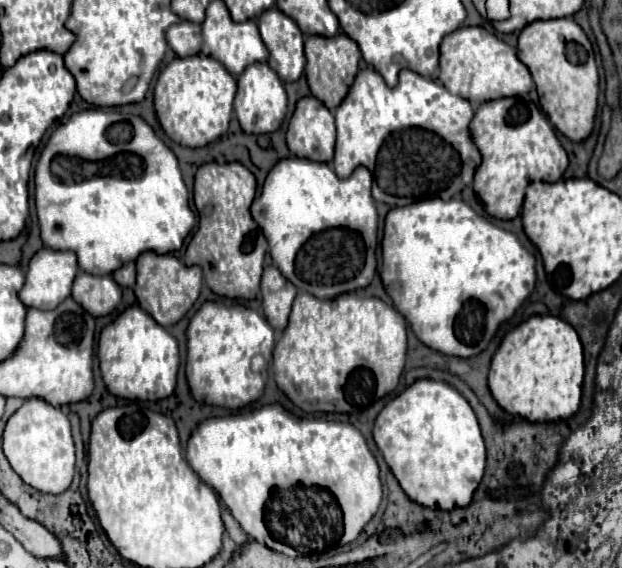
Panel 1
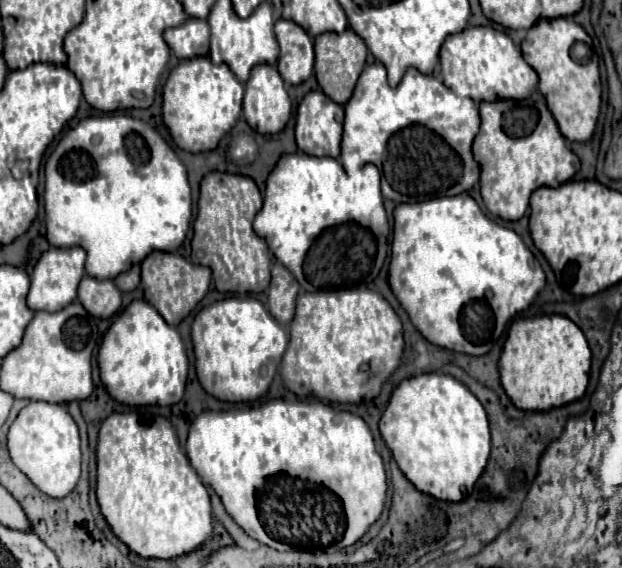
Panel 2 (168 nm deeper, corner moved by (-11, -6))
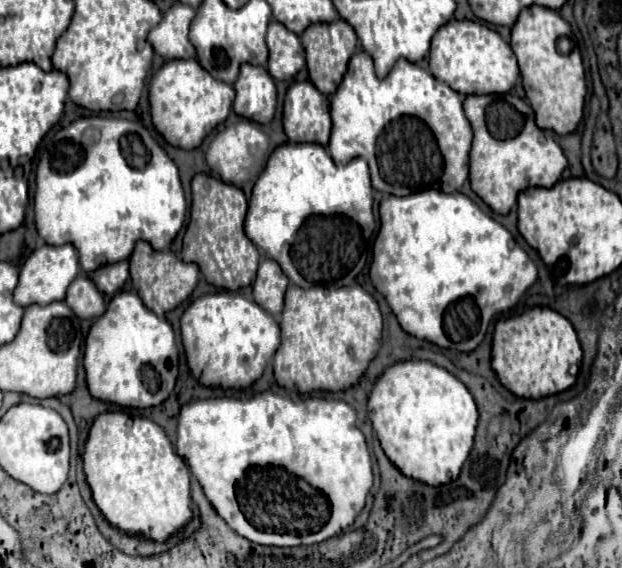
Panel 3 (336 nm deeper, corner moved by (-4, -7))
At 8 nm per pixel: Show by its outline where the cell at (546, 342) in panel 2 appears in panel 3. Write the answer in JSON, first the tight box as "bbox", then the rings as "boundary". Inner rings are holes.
{"bbox":[491,308,581,400],"boundary":[[[531,308],[521,316],[499,320],[495,326],[491,366],[499,382],[519,398],[539,400],[571,388],[575,376],[569,374],[569,366],[581,364],[581,356],[571,322],[551,308]]]}

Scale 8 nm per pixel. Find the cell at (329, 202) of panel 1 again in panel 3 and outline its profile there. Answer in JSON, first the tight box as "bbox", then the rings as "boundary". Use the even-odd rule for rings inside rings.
{"bbox":[245,144,373,288],"boundary":[[[283,144],[273,150],[265,170],[253,186],[249,212],[245,218],[245,234],[249,240],[273,258],[287,278],[299,288],[313,286],[349,286],[367,266],[373,254],[373,188],[369,168],[363,158],[351,160],[347,166],[335,166],[329,144]]]}

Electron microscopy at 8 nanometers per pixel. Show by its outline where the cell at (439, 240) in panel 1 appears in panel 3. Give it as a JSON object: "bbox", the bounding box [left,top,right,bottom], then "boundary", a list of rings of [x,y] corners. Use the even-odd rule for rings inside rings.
{"bbox":[371,192,537,352],"boundary":[[[417,192],[405,198],[387,196],[379,204],[379,216],[381,228],[373,246],[371,282],[385,296],[401,328],[411,336],[441,348],[471,352],[481,344],[495,314],[511,310],[537,280],[535,264],[513,240],[511,232],[461,192]]]}

